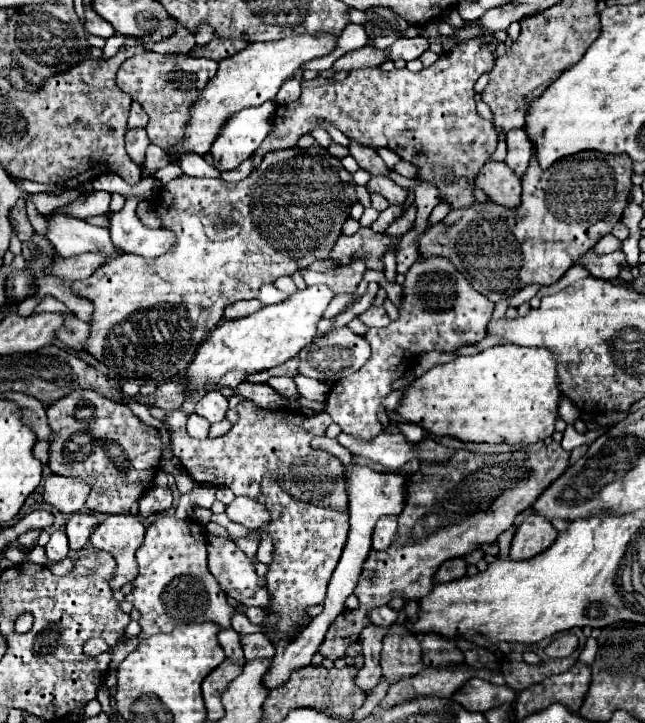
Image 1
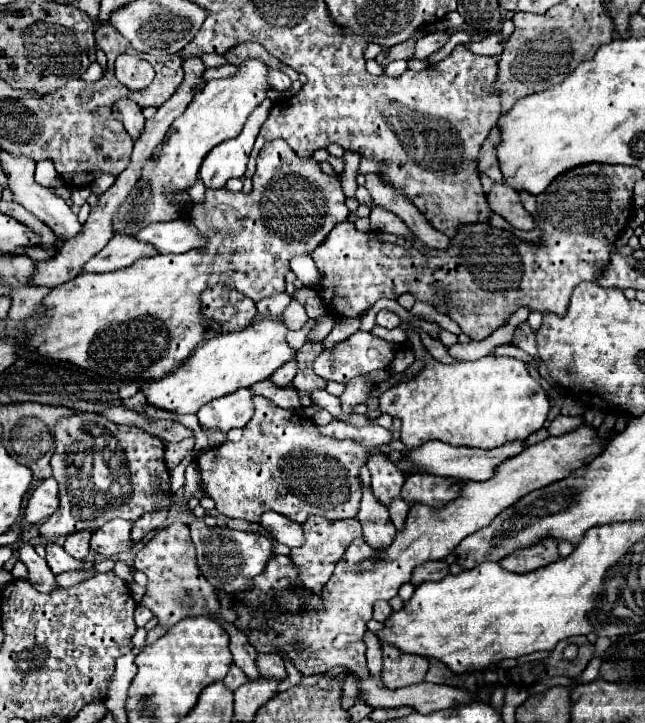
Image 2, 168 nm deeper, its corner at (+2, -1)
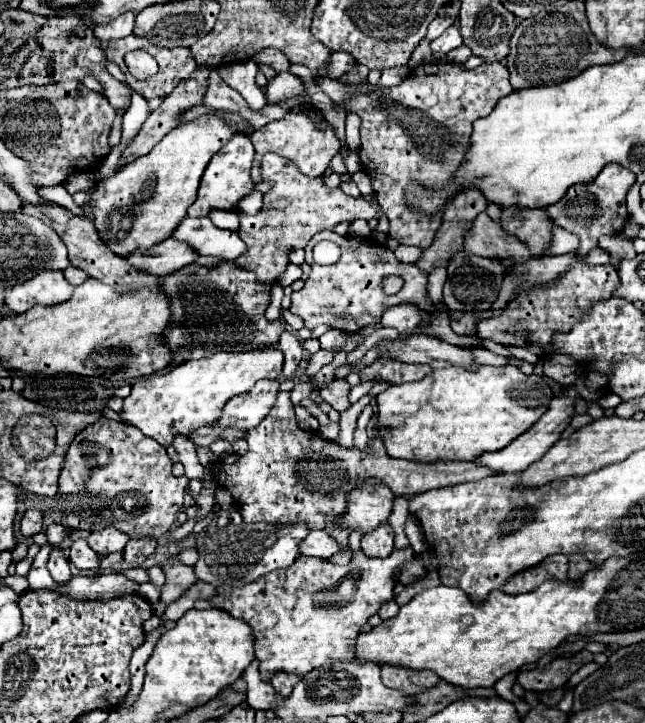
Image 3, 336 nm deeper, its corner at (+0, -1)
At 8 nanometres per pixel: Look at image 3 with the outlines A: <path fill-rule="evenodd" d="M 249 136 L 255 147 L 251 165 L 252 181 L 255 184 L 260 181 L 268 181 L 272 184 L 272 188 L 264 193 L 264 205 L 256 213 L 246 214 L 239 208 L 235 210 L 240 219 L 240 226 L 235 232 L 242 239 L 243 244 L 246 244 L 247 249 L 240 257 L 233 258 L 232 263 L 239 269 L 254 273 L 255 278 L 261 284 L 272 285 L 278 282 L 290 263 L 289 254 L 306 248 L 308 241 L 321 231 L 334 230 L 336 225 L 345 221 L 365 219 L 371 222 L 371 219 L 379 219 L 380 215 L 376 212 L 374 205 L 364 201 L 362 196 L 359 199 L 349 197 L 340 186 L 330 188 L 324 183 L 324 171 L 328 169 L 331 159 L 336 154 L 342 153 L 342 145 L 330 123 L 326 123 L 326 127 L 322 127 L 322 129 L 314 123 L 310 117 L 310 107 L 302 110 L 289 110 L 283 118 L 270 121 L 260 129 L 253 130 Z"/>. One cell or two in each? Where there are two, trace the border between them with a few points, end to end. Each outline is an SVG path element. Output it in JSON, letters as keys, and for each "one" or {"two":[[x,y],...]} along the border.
{"A":{"two":[[322,176],[310,176],[303,172],[287,156],[267,151],[260,161],[261,180]]}}

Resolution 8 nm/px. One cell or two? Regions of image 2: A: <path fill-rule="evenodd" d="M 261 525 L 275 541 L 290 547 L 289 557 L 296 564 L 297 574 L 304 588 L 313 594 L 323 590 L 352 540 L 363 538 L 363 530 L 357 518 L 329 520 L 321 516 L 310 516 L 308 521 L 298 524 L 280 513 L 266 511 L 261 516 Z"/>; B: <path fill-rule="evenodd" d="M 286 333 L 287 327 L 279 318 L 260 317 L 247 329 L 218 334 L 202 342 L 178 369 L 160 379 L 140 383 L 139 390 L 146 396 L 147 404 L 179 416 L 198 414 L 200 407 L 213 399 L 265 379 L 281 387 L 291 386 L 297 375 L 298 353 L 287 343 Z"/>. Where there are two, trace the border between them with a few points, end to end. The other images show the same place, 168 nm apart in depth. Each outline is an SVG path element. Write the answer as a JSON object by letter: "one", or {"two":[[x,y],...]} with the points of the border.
{"A":{"two":[[301,524],[304,542],[291,550]]},"B":{"two":[[297,357],[295,356],[282,364],[270,378]]}}

